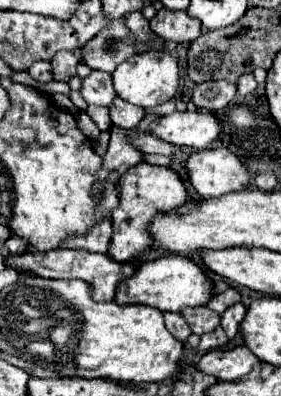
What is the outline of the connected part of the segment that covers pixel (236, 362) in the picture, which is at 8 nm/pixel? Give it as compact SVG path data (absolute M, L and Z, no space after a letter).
M230 348L230 350L210 350L196 364L198 372L212 374L218 380L238 380L246 376L254 362L260 362L248 348Z

